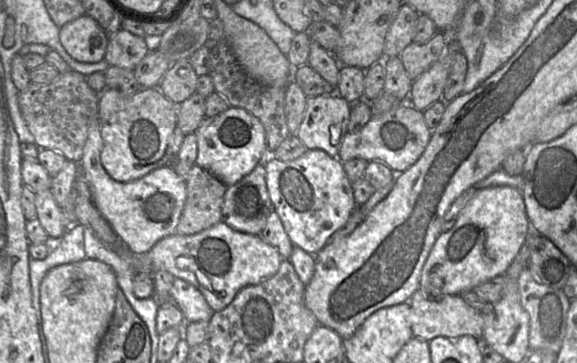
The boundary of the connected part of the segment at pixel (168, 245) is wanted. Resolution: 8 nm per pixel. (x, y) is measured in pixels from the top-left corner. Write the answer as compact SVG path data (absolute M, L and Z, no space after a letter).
M223 221L213 225L212 227L210 227L208 229L205 229L199 233L196 233L196 234L181 235L178 233L174 233L172 235L166 236L163 239L161 239L160 241L158 241L151 248L151 250L148 251L144 255L134 255L125 246L124 246L124 248L122 248L121 251L118 251L118 252L120 252L126 259L129 259L128 260L129 262L132 262L131 263L132 268L135 270L135 272L151 272L152 277L153 277L153 273L155 270L164 269L164 270L168 271L169 273L171 273L175 278L185 280L188 283L192 284L194 287L196 287L202 293L205 300L207 301L207 303L209 304L209 306L212 308L212 310L214 312L218 312L218 311L221 311L224 308L226 308L232 302L232 300L235 298L235 296L239 293L239 291L242 290L243 288L250 286L250 285L257 285L265 280L270 279L272 276L274 276L277 273L277 271L279 270L279 268L282 264L282 261L283 261L283 258L280 255L277 248L275 248L271 244L264 241L260 235L252 235L252 234L247 234L244 232L237 231L237 230L233 229L232 227L230 227L229 225L227 225L226 223L224 223Z

